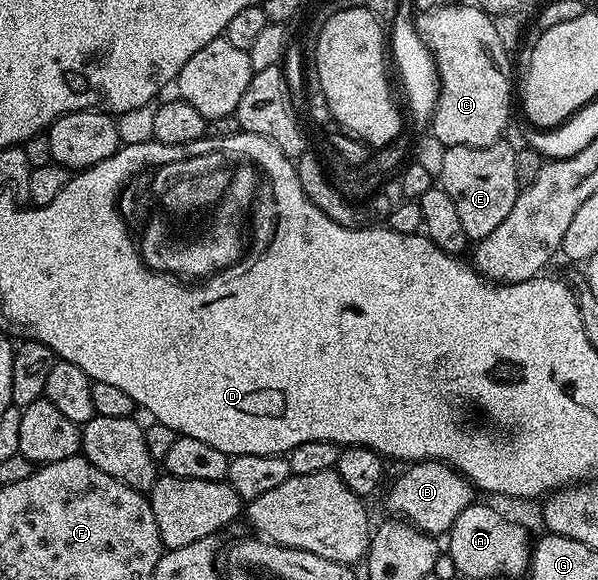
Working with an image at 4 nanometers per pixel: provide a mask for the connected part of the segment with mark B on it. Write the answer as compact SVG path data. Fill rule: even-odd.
M419 461L411 464L394 482L386 493L386 505L395 518L409 521L422 533L447 534L456 515L464 511L476 496L469 481L456 469L440 461Z

